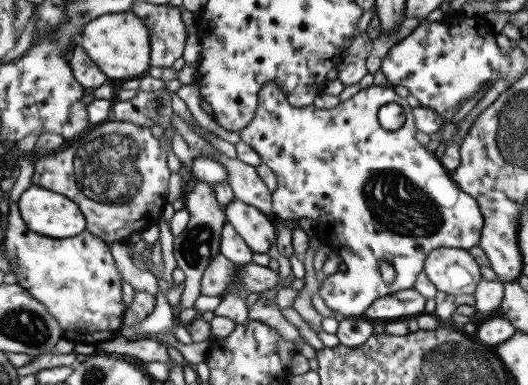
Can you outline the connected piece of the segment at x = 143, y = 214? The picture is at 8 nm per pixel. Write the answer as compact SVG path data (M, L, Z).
M107 119L104 122L96 124L93 129L85 134L85 136L77 138L77 140L73 140L71 145L64 150L61 150L61 152L36 157L33 166L33 174L30 179L33 185L37 185L45 190L52 190L57 194L62 194L70 201L77 203L77 206L83 213L86 222L85 230L99 237L103 242L109 244L111 241L126 241L129 234L131 235L133 231L142 231L157 223L166 203L167 180L169 180L169 174L171 174L169 168L167 167L165 157L167 157L166 150L164 150L160 146L160 142L157 141L157 136L155 136L153 128L143 127L131 122L113 121Z

